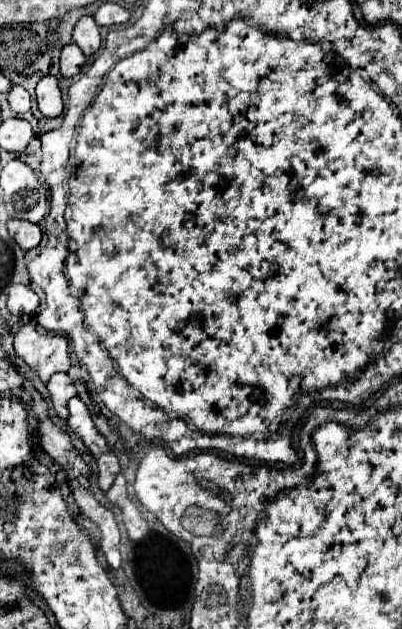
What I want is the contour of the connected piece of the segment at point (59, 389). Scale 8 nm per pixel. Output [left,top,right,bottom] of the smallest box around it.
[46,373,76,419]

